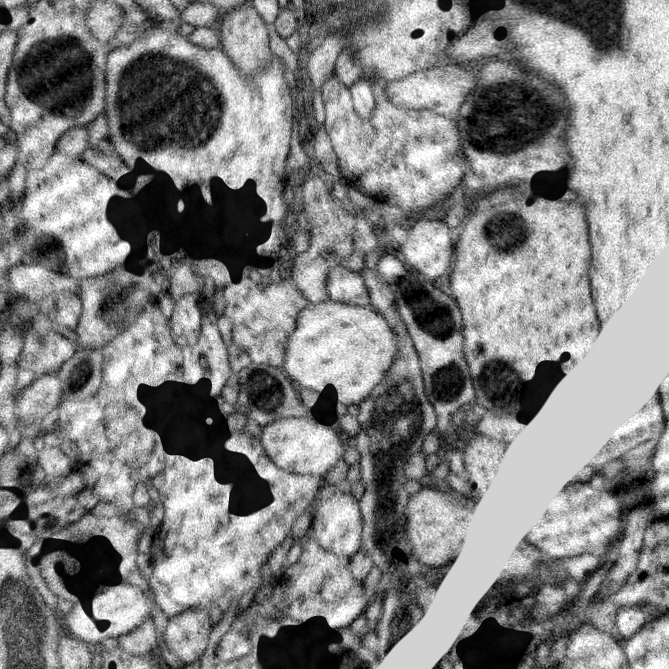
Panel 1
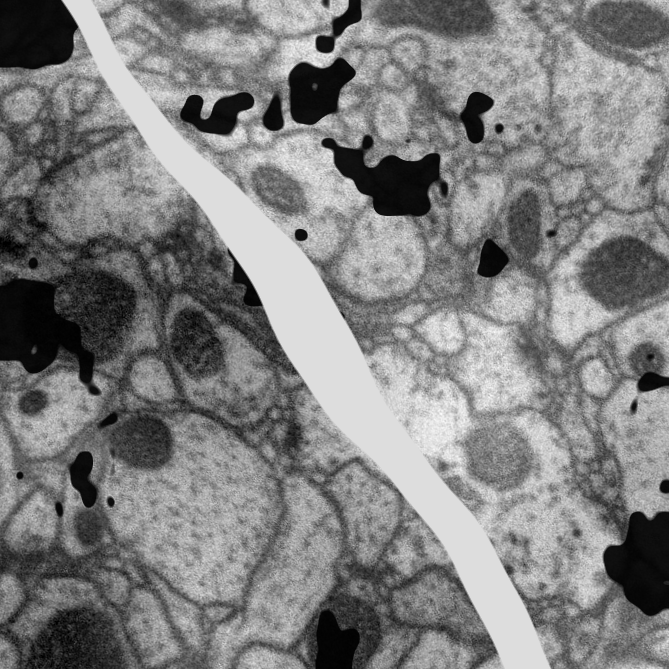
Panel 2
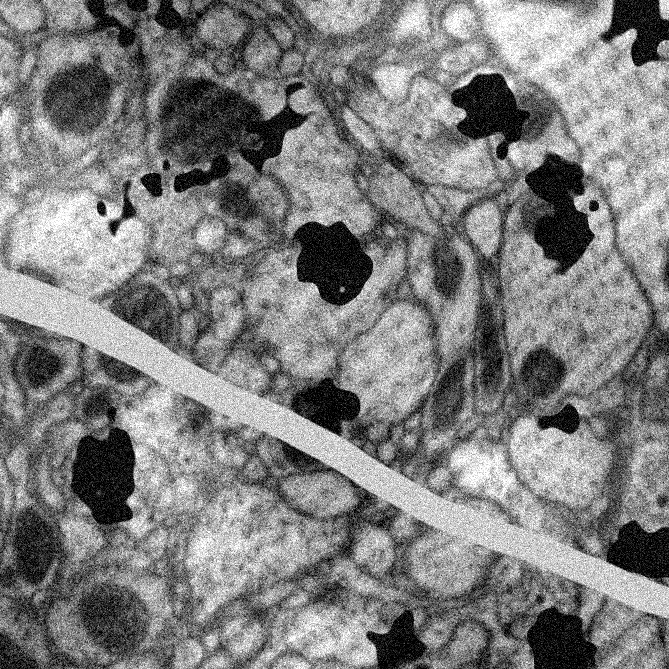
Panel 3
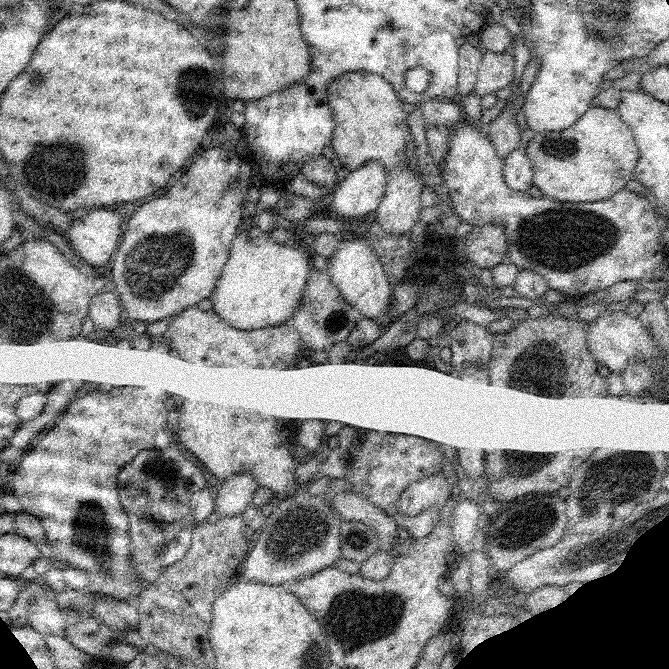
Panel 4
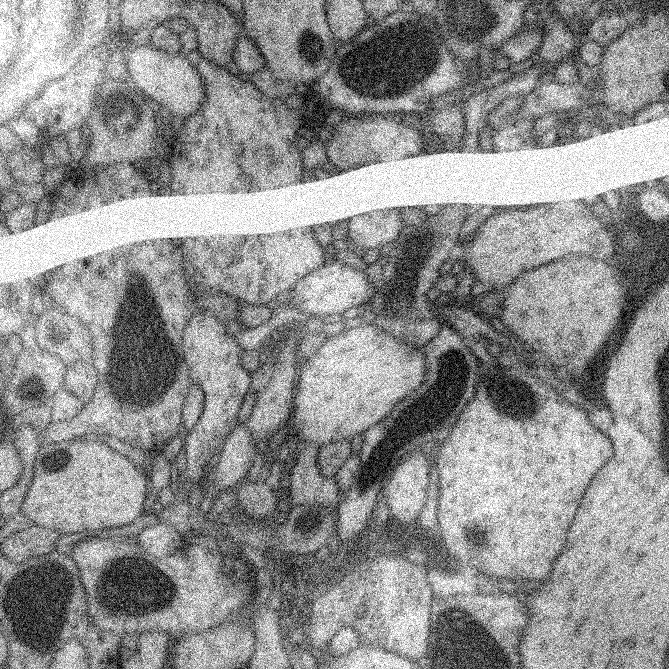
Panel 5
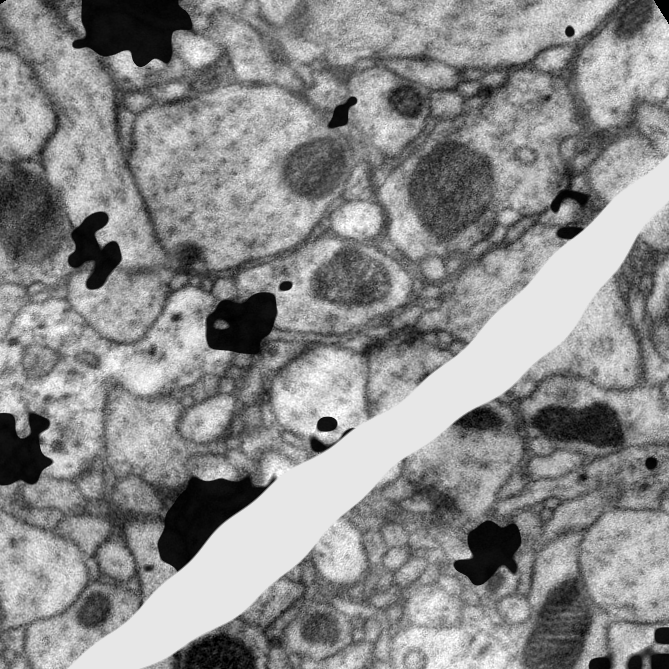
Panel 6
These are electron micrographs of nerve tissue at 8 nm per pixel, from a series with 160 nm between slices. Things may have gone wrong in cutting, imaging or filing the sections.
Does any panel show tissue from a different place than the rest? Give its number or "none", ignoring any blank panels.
none

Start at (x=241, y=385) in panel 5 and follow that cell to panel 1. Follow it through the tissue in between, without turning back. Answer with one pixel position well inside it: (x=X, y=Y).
(x=206, y=368)

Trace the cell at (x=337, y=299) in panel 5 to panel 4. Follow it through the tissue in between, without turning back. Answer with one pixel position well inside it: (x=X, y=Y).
(x=359, y=274)

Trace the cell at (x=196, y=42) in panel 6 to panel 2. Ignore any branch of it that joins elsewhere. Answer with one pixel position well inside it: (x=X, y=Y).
(x=114, y=585)

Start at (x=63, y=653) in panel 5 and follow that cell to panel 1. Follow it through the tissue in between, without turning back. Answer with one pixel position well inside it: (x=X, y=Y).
(x=106, y=17)

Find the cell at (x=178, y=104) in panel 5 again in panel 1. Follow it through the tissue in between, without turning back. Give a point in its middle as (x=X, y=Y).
(x=112, y=613)

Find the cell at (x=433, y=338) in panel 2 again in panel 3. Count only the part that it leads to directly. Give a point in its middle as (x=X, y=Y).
(x=374, y=547)

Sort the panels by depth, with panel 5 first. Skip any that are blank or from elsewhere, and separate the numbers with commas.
5, 1, 3, 4, 6, 2

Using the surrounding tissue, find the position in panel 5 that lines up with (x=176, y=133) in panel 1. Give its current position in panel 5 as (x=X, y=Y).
(x=151, y=577)

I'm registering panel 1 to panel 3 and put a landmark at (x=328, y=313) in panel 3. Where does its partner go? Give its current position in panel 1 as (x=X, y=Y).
(x=254, y=316)

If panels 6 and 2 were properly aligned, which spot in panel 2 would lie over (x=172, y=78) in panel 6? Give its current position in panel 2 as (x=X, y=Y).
(x=145, y=597)

